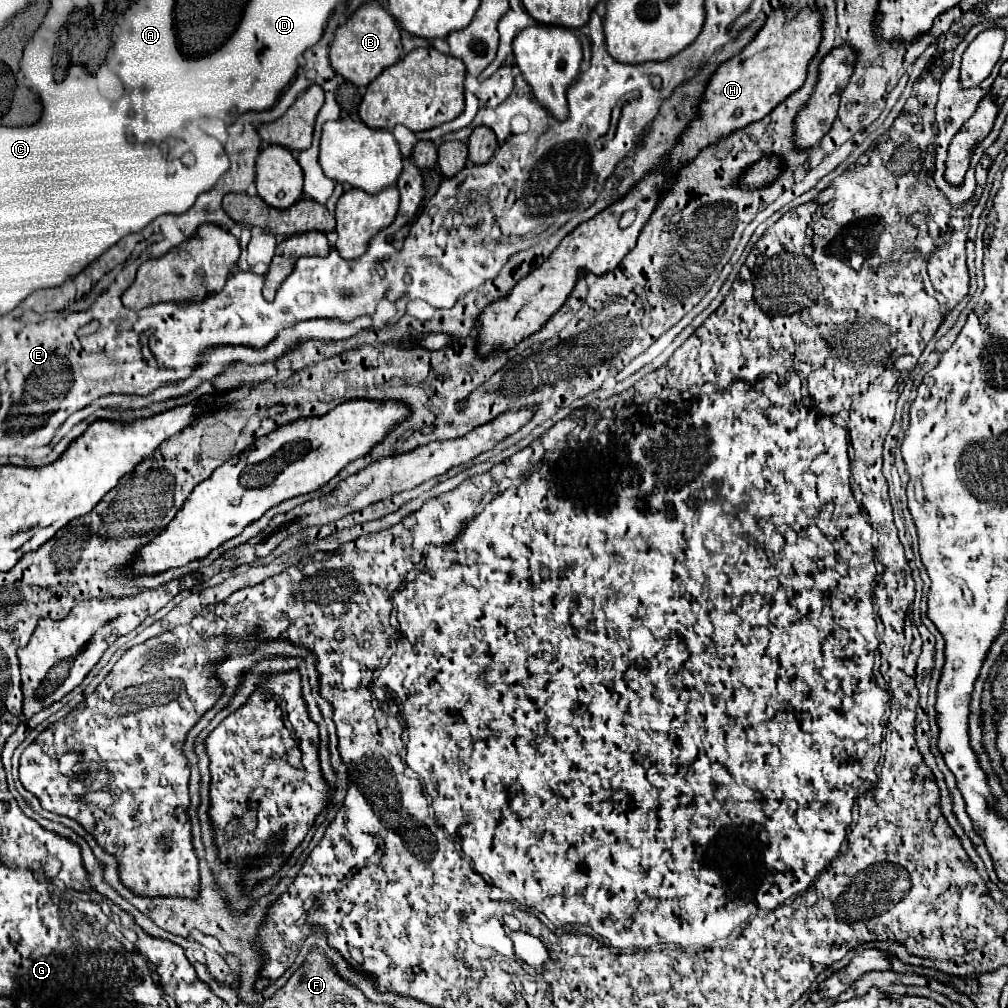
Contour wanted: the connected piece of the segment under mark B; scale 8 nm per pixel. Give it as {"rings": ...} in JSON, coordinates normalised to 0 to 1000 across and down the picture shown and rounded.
{"rings":[[[373,1],[361,3],[341,25],[333,29],[331,41],[327,43],[327,64],[349,84],[365,84],[383,66],[391,64],[397,59],[397,55],[397,29],[391,17],[385,11],[381,11],[379,5]]]}

